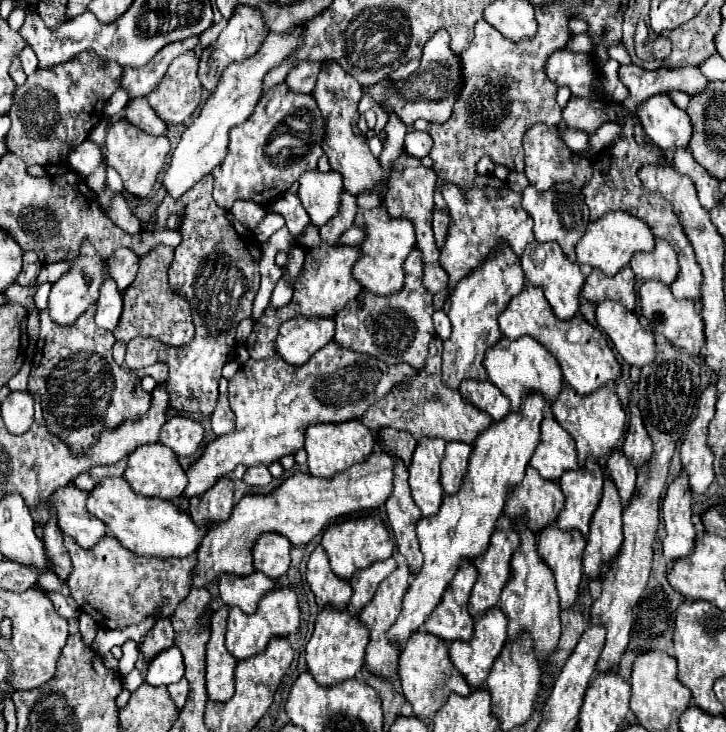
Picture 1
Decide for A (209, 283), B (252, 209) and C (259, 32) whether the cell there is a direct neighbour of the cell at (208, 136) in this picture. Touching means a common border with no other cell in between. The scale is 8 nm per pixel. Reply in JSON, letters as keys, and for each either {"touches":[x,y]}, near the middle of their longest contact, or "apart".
{"A":{"touches":[189,189]},"B":"apart","C":{"touches":[239,61]}}

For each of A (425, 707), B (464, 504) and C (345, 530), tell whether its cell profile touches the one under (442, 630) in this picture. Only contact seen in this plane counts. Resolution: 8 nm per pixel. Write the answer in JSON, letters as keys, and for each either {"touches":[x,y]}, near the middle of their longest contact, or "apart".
{"A":{"touches":[437,636]},"B":{"touches":[445,589]},"C":"apart"}

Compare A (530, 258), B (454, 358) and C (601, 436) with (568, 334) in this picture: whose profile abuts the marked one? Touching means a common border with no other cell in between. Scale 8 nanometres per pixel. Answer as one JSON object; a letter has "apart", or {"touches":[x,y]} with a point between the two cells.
{"A":{"touches":[549,303]},"B":{"touches":[505,308]},"C":{"touches":[588,393]}}

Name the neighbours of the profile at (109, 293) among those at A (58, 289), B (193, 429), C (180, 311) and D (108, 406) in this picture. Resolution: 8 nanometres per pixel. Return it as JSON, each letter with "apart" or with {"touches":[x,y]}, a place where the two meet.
{"A":{"touches":[99,290]},"B":"apart","C":{"touches":[121,312]},"D":{"touches":[96,324]}}

